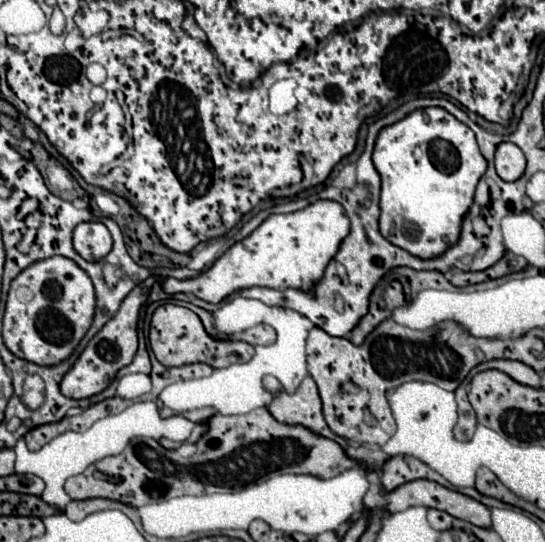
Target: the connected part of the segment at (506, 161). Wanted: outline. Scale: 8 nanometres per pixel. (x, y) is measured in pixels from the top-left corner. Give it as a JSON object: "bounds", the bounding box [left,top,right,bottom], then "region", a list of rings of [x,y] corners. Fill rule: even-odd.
{"bounds":[496,142,526,180],"region":[[[502,142],[496,148],[496,172],[502,180],[518,180],[524,174],[526,158],[522,150],[512,142]]]}

